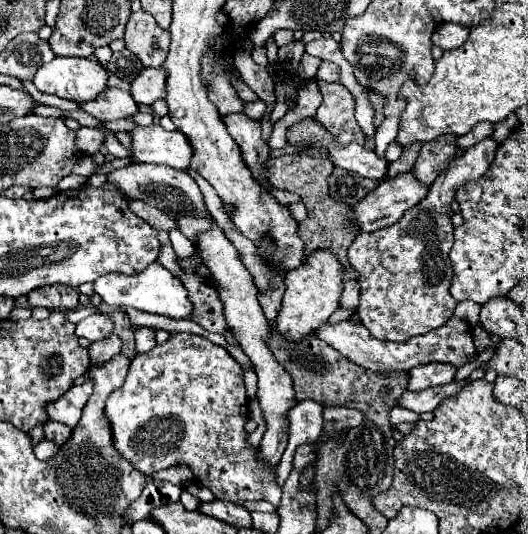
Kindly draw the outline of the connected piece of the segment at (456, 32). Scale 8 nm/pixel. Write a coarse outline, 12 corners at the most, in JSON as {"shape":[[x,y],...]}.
{"shape":[[441,24],[433,44],[451,50],[467,40],[469,30],[461,24]]}

